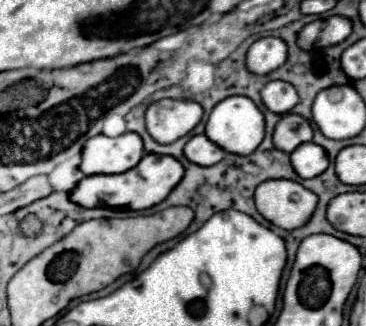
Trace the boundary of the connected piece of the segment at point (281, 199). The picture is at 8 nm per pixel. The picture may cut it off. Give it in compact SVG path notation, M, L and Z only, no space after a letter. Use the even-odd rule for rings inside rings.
M268 179L256 187L254 201L264 219L292 231L312 217L318 197L296 181Z

